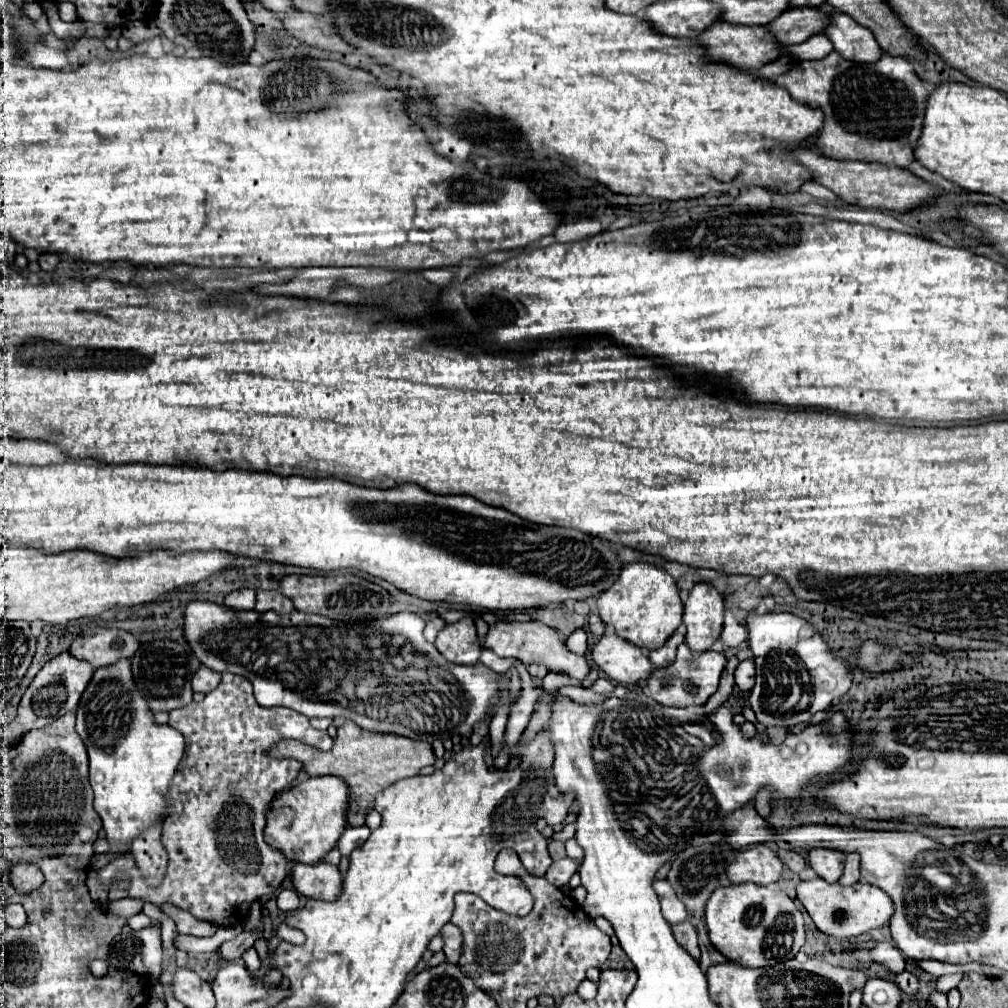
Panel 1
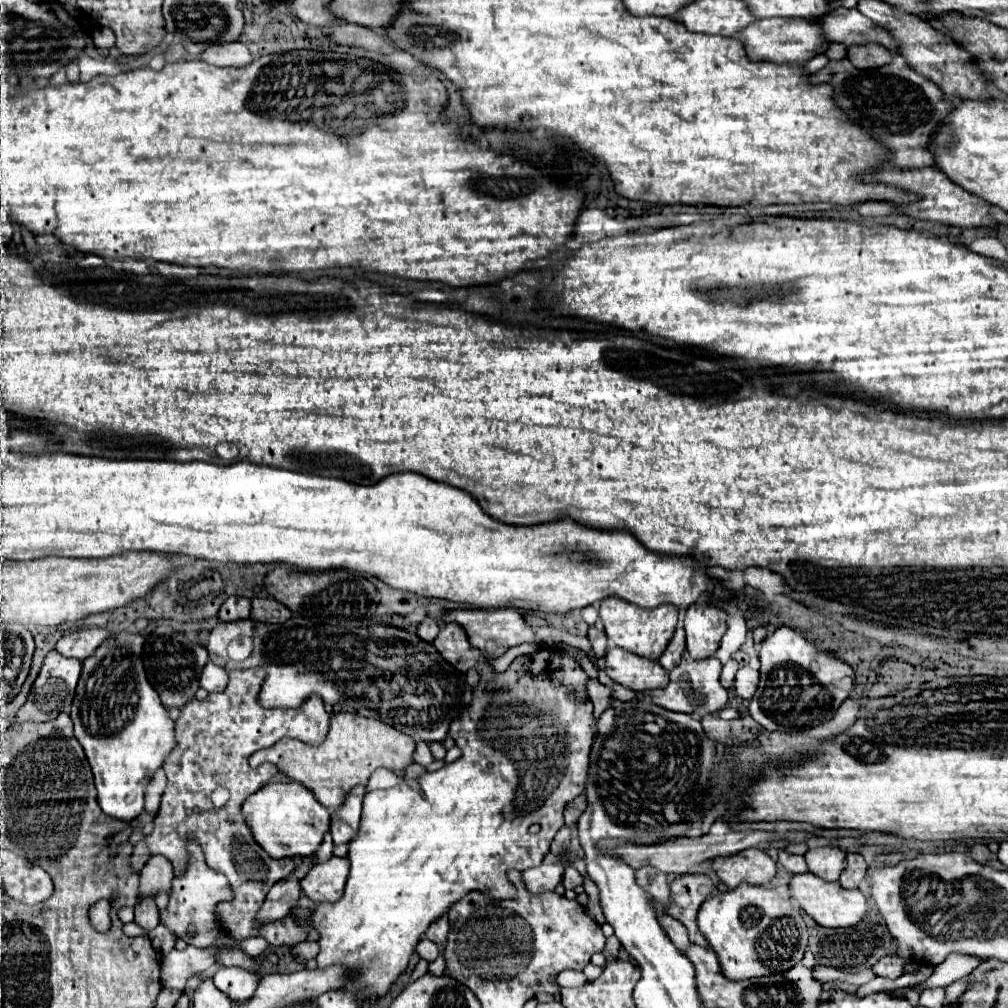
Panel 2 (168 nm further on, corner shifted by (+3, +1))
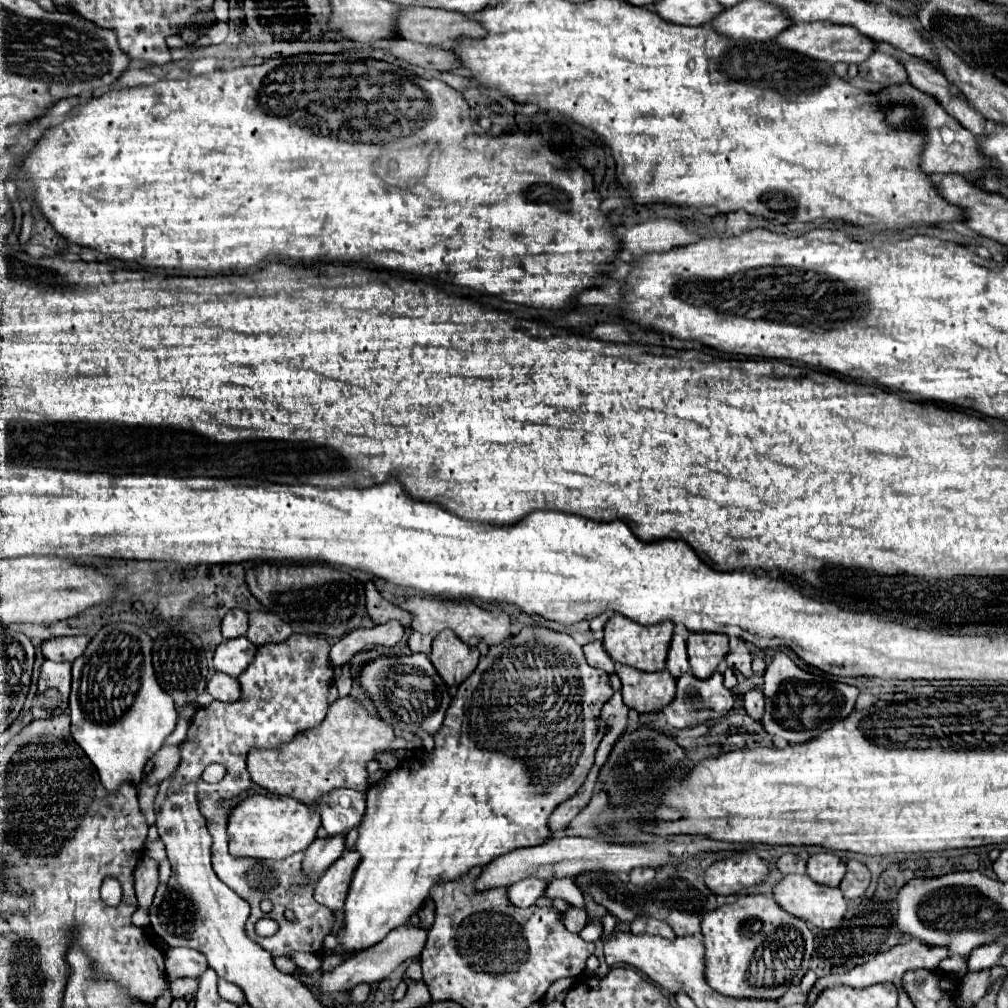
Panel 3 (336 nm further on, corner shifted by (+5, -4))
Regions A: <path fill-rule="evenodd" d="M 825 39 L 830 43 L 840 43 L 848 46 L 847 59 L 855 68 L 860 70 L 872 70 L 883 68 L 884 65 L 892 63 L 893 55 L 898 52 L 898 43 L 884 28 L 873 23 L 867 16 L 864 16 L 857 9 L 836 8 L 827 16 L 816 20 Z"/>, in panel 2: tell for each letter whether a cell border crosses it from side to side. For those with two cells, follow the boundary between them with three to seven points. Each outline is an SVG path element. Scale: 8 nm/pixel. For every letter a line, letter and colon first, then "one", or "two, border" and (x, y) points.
A: two, border (848, 47), (858, 43), (880, 43), (893, 54)

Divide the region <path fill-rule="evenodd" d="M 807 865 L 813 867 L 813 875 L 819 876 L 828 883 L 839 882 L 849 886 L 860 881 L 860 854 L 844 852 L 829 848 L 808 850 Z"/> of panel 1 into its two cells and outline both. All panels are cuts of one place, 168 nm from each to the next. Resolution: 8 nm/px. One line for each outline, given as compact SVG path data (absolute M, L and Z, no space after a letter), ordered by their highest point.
M813 848L808 850L807 865L813 867L813 875L819 876L828 883L835 883L843 874L846 852L829 848Z
M846 852L845 866L839 883L843 886L849 886L860 881L860 854L858 852Z

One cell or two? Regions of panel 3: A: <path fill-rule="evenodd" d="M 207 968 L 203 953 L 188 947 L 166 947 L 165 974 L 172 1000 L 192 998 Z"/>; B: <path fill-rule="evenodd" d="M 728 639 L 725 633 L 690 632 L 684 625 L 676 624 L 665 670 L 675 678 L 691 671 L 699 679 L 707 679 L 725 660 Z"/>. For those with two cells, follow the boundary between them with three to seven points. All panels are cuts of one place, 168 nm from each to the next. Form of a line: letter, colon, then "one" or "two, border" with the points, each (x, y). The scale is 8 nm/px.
A: two, border (198, 980), (181, 978), (169, 982)
B: two, border (691, 632), (686, 639), (686, 653), (690, 670)

